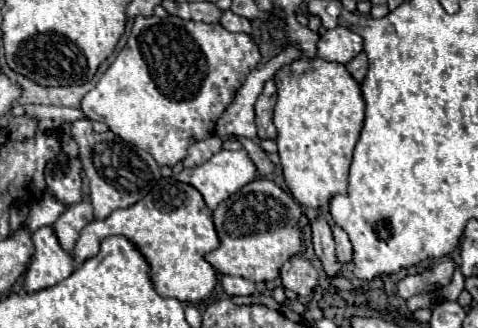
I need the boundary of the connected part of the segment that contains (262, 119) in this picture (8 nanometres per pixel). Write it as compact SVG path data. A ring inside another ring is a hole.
M269 79L255 103L255 119L257 119L259 139L275 139L277 137L277 131L273 125L275 99L277 99L277 87L275 87L275 81Z

